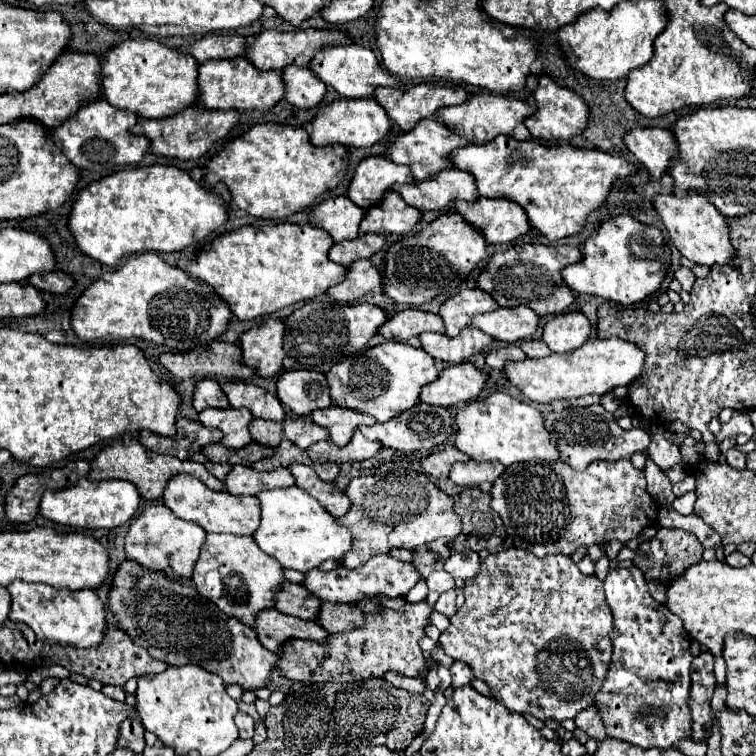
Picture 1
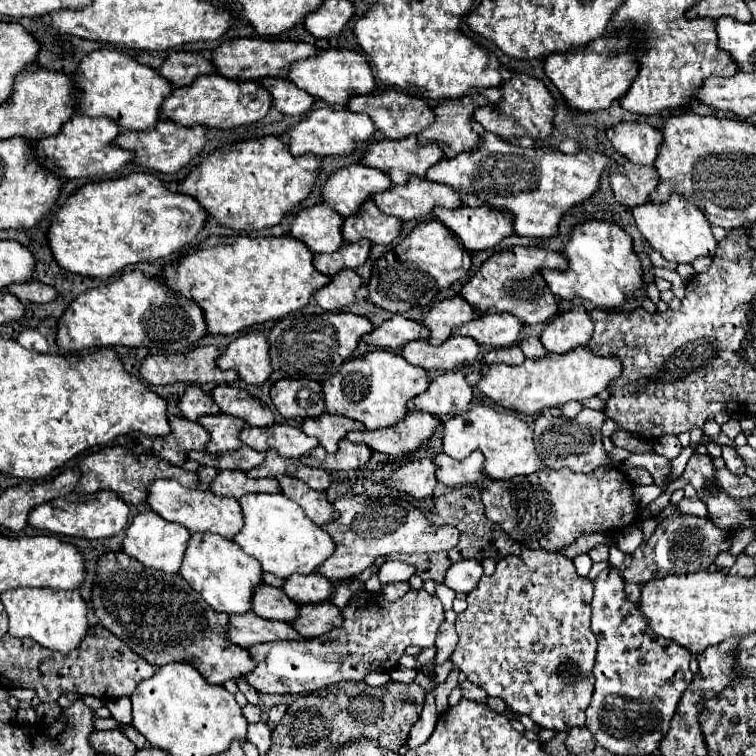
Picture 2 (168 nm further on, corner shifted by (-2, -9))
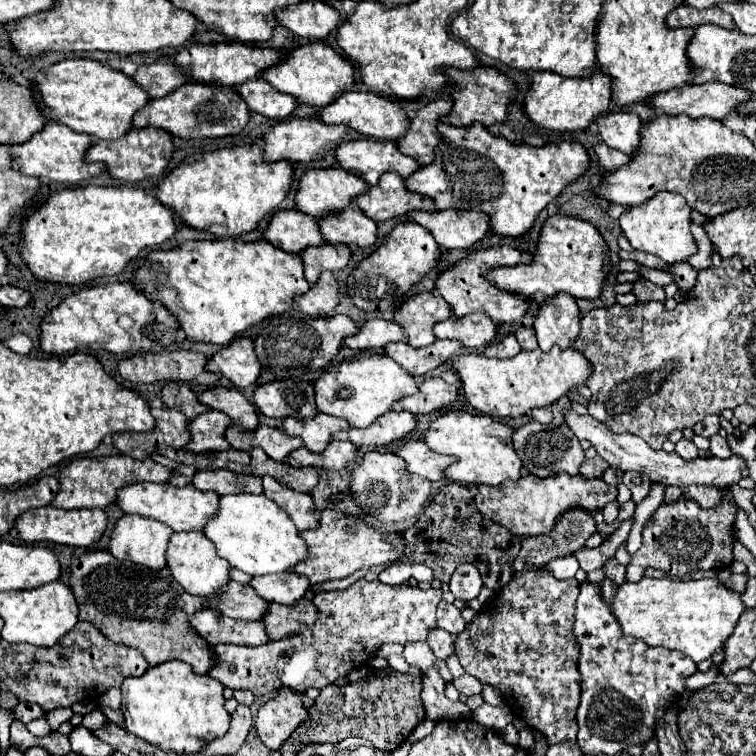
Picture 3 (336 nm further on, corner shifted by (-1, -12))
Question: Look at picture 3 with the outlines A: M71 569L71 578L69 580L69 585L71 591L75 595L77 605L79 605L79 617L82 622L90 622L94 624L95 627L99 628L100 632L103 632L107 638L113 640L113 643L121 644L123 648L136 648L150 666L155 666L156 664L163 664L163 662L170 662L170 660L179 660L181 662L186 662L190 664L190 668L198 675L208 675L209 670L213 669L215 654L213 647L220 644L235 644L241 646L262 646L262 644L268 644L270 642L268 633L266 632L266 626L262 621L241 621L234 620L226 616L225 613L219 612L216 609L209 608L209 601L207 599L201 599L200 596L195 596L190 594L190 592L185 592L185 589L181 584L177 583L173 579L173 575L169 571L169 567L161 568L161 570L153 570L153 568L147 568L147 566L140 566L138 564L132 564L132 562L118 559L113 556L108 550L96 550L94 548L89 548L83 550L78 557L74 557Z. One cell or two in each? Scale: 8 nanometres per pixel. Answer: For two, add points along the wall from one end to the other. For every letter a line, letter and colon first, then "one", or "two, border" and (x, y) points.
A: two, border (209, 608), (196, 612), (188, 622), (212, 647)

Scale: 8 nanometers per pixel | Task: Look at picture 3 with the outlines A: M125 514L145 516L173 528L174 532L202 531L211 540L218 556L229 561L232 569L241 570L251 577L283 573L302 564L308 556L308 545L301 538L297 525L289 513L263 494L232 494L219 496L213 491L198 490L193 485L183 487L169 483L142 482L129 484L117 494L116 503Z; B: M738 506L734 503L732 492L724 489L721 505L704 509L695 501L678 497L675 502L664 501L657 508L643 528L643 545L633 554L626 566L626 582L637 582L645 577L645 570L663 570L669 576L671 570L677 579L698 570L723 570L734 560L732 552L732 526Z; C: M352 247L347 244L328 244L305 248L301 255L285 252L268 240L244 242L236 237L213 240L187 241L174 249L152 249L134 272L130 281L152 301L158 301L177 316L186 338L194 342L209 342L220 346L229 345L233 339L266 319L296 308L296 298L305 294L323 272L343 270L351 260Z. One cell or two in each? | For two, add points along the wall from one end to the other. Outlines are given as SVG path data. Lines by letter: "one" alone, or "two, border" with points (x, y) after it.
A: two, border (220, 497), (215, 515), (202, 530)
B: one
C: two, border (301, 255), (300, 259), (304, 278), (310, 284)

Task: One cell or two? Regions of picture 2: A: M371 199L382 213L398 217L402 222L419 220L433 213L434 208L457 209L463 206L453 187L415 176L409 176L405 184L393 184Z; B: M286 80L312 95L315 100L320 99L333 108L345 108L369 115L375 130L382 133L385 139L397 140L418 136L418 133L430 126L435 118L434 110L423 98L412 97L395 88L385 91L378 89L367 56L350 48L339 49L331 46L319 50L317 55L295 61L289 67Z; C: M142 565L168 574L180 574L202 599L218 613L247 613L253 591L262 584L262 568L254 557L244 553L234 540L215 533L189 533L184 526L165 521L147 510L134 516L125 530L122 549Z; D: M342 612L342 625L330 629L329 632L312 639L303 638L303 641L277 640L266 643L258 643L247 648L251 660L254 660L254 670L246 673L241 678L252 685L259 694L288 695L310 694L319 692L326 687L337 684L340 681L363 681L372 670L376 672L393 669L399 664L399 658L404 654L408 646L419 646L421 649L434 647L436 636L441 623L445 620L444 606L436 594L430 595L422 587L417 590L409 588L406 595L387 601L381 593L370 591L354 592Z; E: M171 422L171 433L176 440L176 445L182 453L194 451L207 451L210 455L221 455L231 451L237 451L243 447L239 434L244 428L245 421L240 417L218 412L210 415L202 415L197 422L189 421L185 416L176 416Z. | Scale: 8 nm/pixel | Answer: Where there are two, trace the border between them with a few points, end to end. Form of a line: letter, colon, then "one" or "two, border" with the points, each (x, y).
A: one
B: two, border (376, 88), (364, 94), (355, 95), (345, 107)
C: two, border (190, 534), (185, 545), (181, 565), (178, 570), (179, 573)
D: one
E: two, border (197, 422), (203, 427), (209, 437), (204, 446), (205, 450)

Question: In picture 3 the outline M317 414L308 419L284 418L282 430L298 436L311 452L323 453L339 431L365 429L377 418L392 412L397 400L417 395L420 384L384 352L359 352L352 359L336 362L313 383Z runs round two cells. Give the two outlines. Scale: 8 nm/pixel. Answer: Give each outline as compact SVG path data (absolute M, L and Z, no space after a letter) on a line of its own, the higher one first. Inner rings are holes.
M364 351L357 353L352 359L345 359L331 365L320 378L314 381L313 386L318 412L345 419L352 428L365 429L373 424L377 418L384 416L387 412L392 412L393 404L397 400L417 395L420 384L415 377L396 364L384 352Z
M317 412L308 419L284 418L282 430L289 436L298 436L304 446L311 452L323 453L339 431L347 431L351 427L345 419Z

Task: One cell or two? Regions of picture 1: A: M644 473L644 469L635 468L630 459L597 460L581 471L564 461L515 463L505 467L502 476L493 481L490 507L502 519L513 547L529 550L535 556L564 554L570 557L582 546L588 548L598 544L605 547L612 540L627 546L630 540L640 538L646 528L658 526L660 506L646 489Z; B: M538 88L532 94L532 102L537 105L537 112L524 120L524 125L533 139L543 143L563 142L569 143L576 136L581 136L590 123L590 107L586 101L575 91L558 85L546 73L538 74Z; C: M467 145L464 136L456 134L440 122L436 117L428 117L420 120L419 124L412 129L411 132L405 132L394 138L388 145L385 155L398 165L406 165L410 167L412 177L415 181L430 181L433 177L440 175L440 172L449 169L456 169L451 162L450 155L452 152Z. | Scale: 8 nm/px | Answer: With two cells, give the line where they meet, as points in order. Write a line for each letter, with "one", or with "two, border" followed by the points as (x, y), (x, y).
A: one
B: one
C: one

